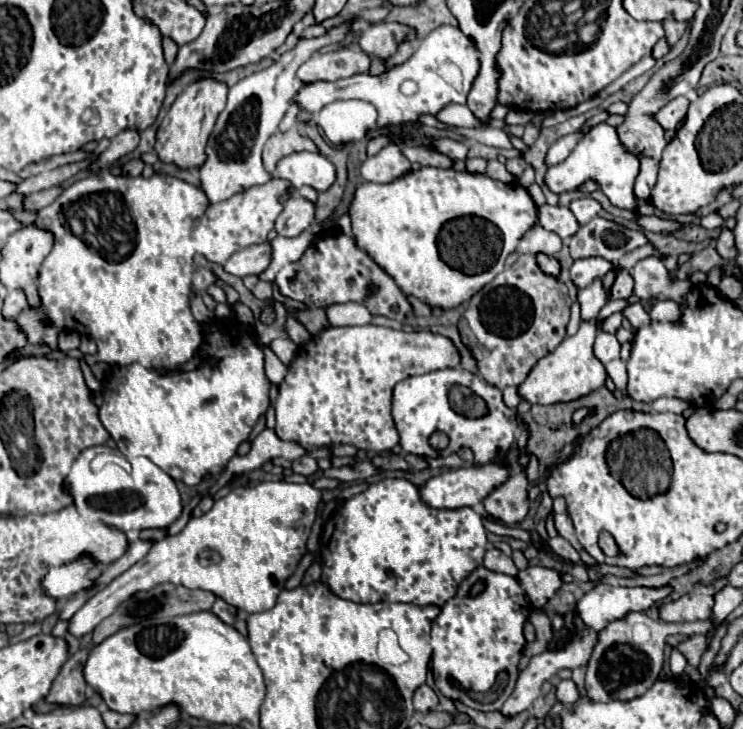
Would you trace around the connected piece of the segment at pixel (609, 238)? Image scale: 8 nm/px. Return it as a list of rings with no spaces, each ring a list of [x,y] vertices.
[[[597,216],[571,236],[569,250],[573,260],[601,256],[605,260],[617,262],[623,254],[643,244],[647,244],[647,238],[641,232],[629,230],[625,226]]]

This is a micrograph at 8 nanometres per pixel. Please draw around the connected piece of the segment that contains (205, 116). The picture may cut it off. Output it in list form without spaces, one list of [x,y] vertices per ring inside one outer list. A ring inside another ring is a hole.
[[[199,80],[195,84],[189,84],[183,94],[177,96],[173,106],[169,108],[167,116],[161,120],[157,128],[157,140],[155,140],[155,150],[161,162],[175,164],[183,170],[195,170],[199,168],[207,156],[205,156],[205,146],[207,138],[215,126],[217,116],[221,114],[223,106],[227,100],[227,86],[215,80]]]

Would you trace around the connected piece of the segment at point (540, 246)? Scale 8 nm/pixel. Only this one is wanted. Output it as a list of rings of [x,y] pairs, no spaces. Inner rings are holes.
[[[535,224],[521,238],[517,252],[521,252],[521,254],[539,254],[539,252],[557,254],[561,250],[561,246],[563,246],[563,240],[555,232],[549,232],[543,226]]]

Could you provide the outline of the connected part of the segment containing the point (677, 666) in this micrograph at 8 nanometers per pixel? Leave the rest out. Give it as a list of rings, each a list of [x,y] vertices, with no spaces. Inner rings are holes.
[[[673,648],[673,652],[671,652],[669,666],[671,666],[671,672],[673,672],[673,676],[681,674],[681,672],[685,670],[685,666],[687,666],[687,660],[685,660],[685,656],[683,656],[683,654],[681,654],[677,648]]]

